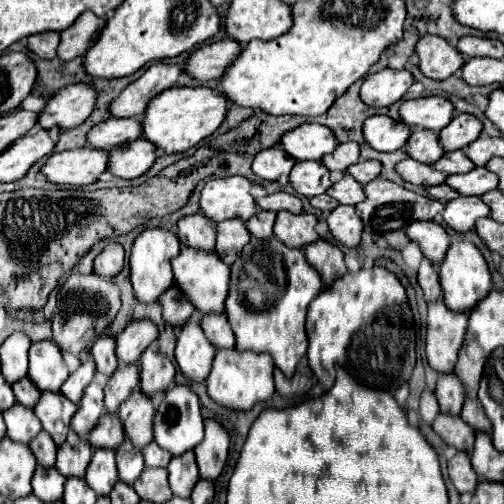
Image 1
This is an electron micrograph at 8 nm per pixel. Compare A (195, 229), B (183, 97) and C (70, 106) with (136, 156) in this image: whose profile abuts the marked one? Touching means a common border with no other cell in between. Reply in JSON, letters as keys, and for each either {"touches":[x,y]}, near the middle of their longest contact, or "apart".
{"A":"apart","B":{"touches":[153,143]},"C":"apart"}

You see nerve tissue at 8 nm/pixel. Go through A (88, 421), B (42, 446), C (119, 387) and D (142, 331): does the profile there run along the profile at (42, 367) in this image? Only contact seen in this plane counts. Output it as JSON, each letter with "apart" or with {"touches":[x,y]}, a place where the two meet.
{"A":"apart","B":"apart","C":"apart","D":"apart"}

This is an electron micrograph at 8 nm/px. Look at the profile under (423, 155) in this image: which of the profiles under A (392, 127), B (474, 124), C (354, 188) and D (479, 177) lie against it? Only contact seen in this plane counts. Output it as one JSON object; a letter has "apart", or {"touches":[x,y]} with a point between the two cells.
{"A":{"touches":[408,137]},"B":{"touches":[440,142]},"C":"apart","D":"apart"}

